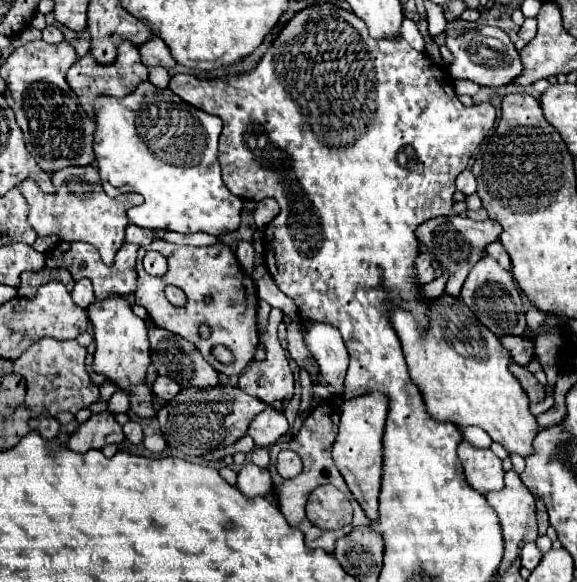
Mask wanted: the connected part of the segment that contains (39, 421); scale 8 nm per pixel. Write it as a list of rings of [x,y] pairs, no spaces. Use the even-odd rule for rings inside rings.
[[[36,418],[30,420],[30,430],[36,430],[44,440],[52,440],[60,432],[60,424],[56,418]]]

